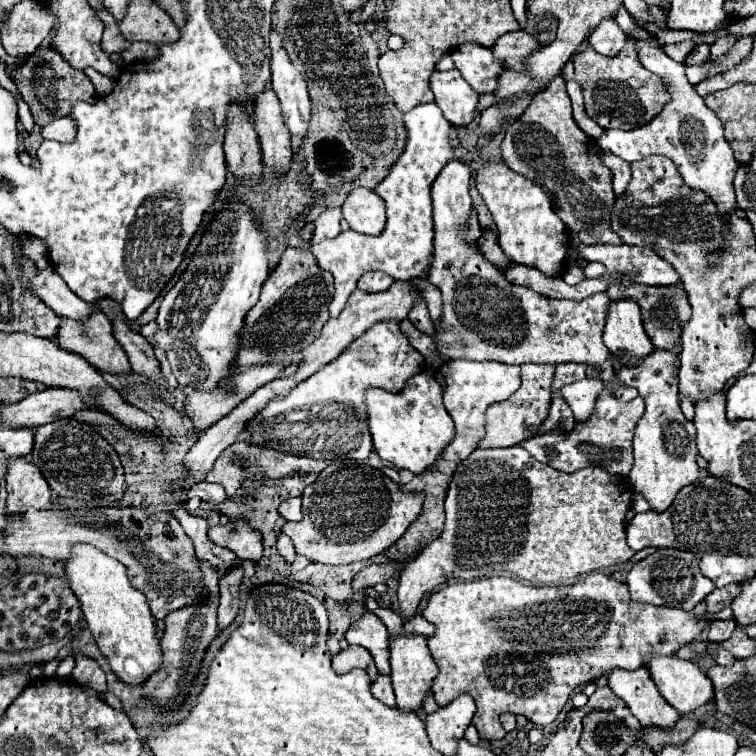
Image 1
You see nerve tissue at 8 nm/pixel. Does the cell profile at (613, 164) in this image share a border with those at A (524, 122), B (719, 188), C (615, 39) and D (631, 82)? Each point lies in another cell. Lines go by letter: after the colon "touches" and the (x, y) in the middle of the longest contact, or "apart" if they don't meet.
A: touches (610, 171)
B: touches (616, 155)
C: apart
D: apart

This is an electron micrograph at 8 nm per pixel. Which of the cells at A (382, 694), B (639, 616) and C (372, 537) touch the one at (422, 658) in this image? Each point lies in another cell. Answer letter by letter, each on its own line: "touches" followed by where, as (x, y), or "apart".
A: touches (393, 690)
B: touches (434, 661)
C: apart

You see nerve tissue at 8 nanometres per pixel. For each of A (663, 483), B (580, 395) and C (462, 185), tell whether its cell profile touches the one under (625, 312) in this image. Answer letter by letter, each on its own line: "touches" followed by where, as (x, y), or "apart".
A: touches (640, 362)
B: apart
C: touches (603, 333)

